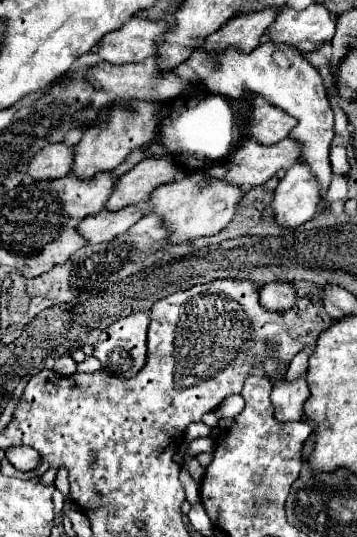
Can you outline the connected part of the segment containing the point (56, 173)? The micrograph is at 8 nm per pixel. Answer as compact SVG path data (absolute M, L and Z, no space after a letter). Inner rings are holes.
M64 143L48 145L28 161L28 175L38 181L66 177L70 173L72 159L74 147L68 147Z

